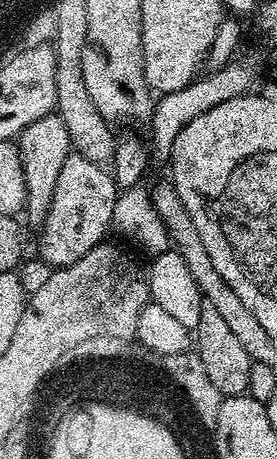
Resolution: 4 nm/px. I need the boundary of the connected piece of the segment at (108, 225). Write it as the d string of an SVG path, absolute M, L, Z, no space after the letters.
M71 152L70 158L64 163L60 171L60 180L56 183L56 191L52 195L52 203L46 212L45 221L41 222L42 234L38 237L38 253L50 264L50 267L61 267L76 263L76 259L84 259L92 247L103 244L106 232L110 233L113 223L113 207L120 194L109 168L92 162L91 159L83 157L81 153Z

